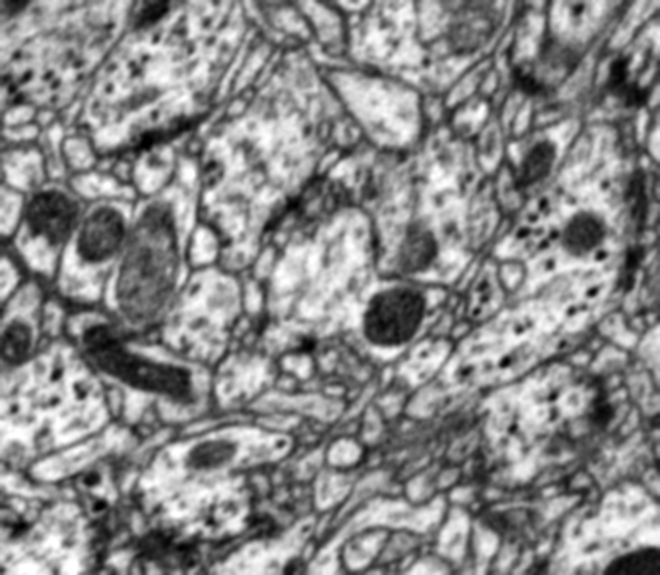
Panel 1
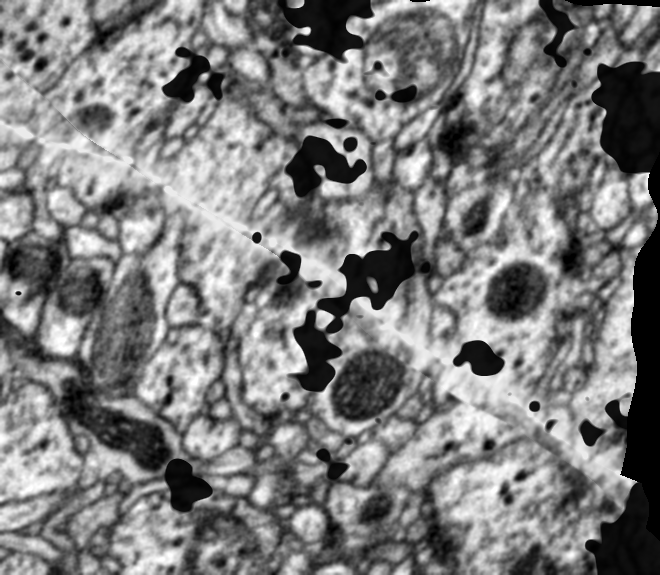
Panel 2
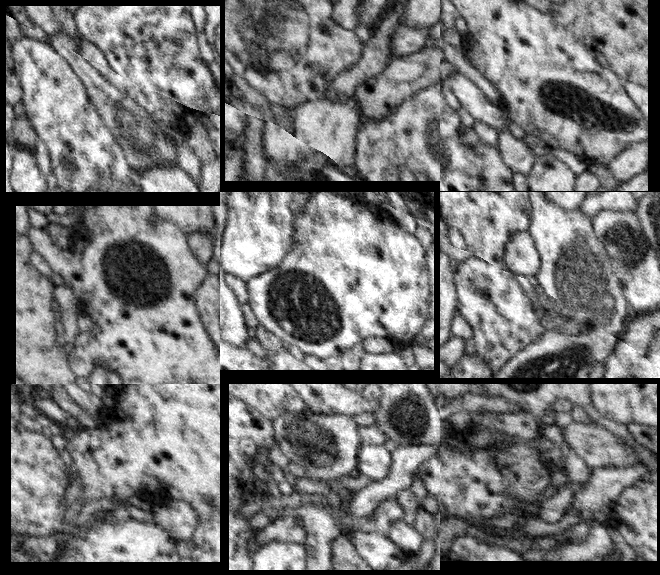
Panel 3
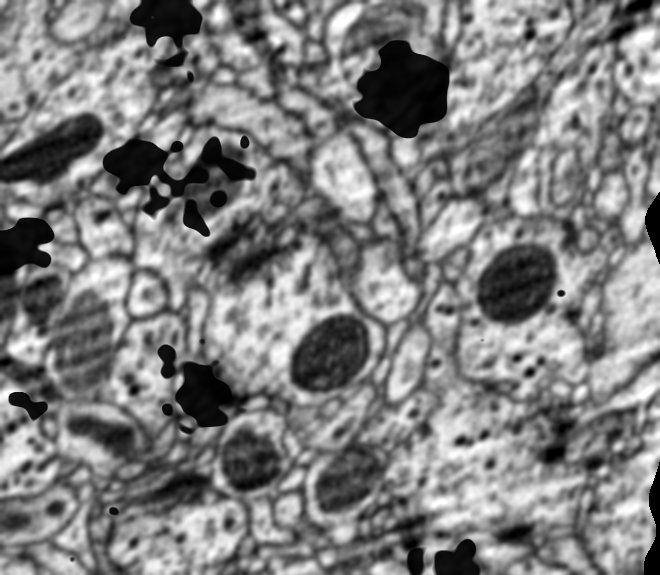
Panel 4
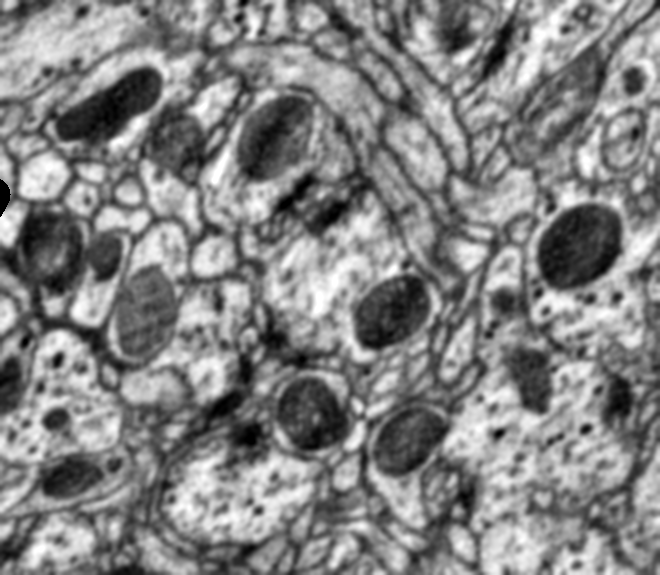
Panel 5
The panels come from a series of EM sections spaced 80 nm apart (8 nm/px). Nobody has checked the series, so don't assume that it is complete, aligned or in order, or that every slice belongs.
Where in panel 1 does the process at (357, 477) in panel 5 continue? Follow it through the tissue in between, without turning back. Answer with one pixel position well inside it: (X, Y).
(346, 452)

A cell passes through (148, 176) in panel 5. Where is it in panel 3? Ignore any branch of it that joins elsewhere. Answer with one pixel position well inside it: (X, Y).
(549, 184)

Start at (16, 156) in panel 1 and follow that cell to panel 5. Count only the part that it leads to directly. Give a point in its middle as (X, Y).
(48, 176)

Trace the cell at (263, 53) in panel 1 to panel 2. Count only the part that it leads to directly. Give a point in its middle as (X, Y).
(188, 112)

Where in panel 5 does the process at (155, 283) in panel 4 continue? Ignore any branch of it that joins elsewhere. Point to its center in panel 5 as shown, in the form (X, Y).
(217, 256)

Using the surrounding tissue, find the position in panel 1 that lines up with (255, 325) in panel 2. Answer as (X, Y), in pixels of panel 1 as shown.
(277, 263)

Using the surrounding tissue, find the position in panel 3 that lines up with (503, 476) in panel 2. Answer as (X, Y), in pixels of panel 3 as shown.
(185, 399)

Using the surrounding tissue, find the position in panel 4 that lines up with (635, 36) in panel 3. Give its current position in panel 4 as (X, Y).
(2, 80)

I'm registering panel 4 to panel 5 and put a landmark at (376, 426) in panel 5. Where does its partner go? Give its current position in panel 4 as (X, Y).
(315, 468)

